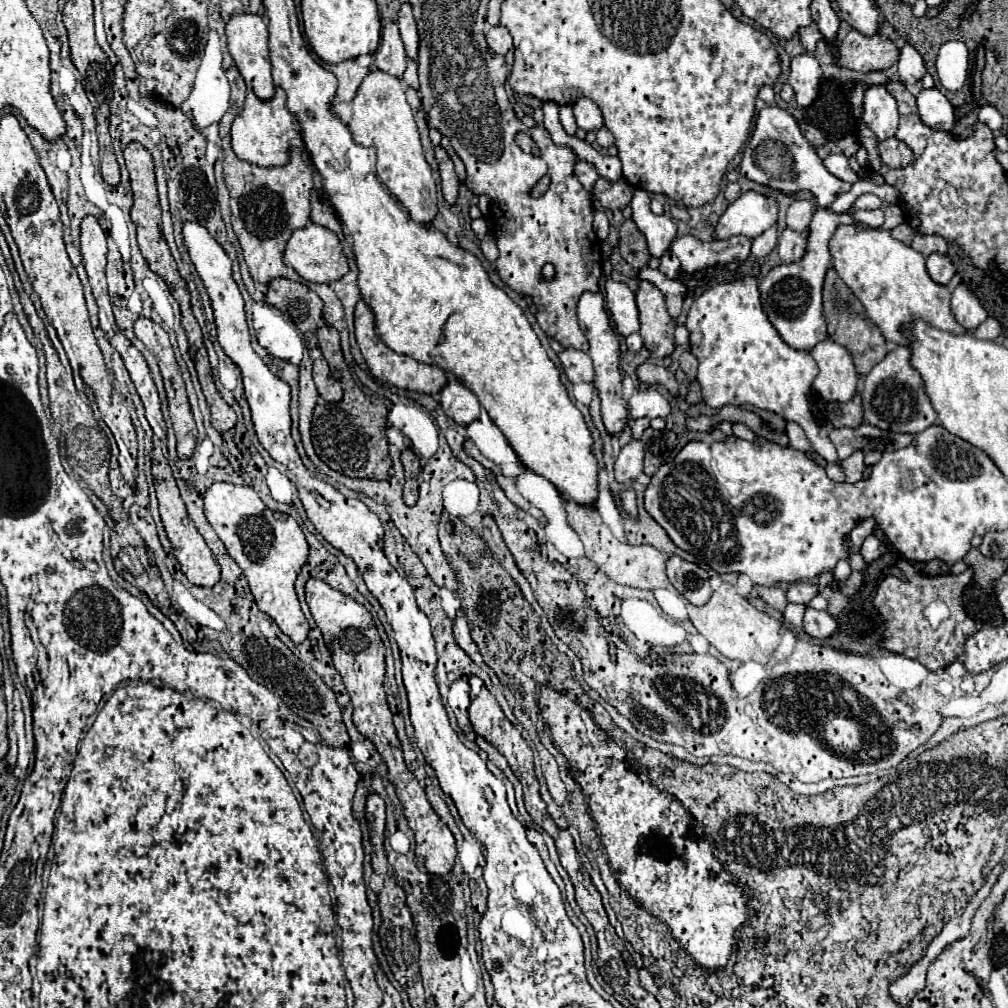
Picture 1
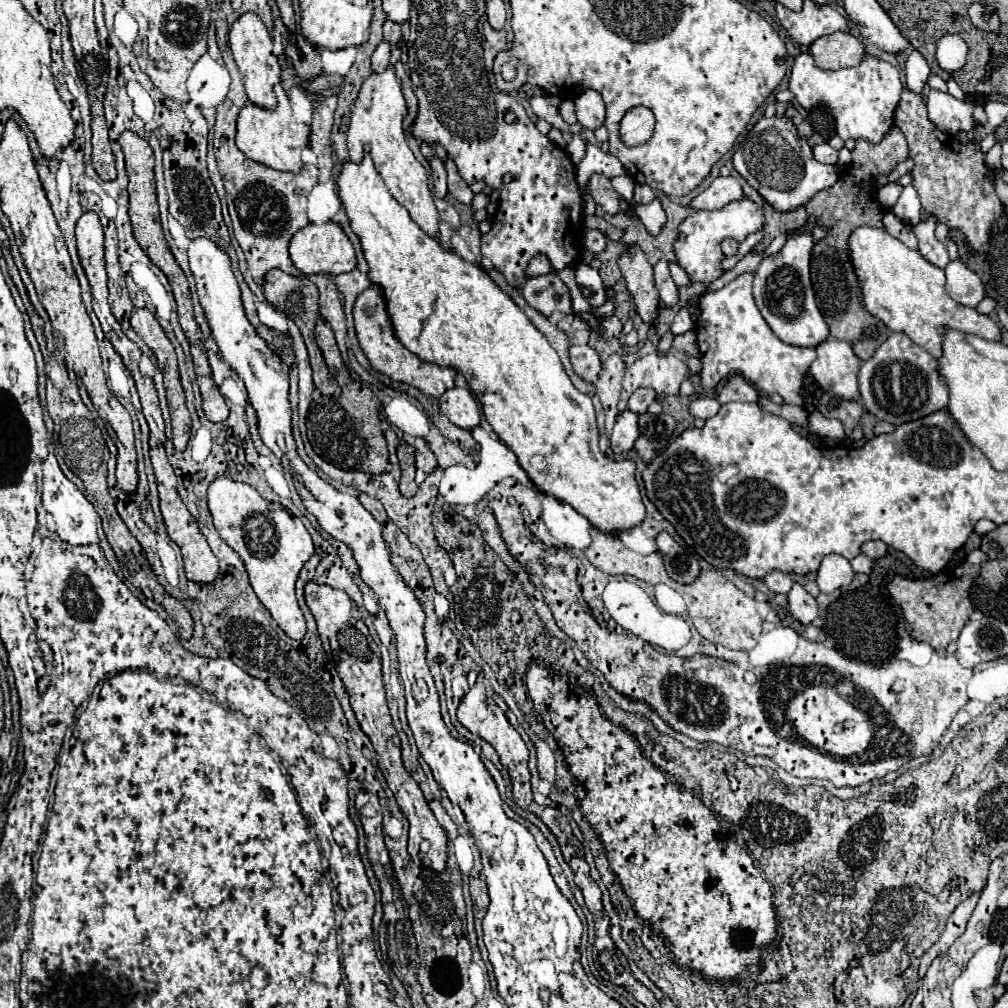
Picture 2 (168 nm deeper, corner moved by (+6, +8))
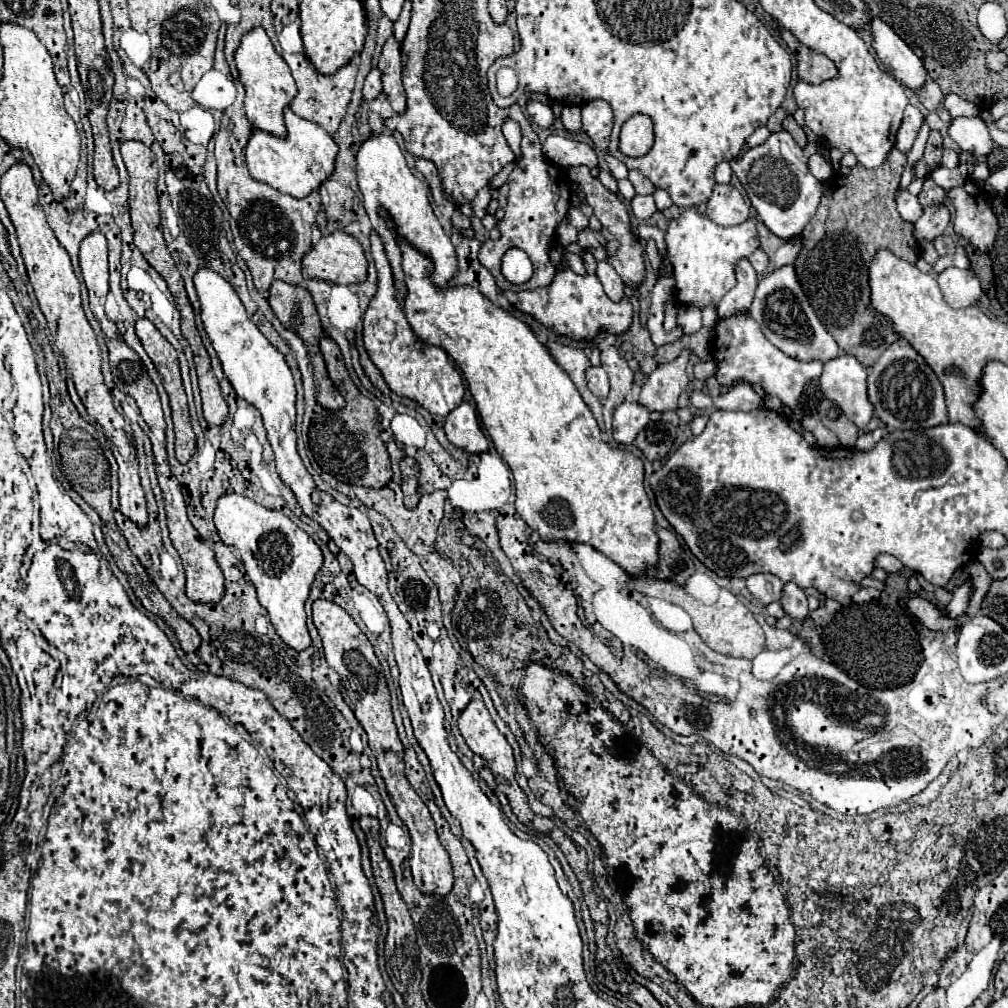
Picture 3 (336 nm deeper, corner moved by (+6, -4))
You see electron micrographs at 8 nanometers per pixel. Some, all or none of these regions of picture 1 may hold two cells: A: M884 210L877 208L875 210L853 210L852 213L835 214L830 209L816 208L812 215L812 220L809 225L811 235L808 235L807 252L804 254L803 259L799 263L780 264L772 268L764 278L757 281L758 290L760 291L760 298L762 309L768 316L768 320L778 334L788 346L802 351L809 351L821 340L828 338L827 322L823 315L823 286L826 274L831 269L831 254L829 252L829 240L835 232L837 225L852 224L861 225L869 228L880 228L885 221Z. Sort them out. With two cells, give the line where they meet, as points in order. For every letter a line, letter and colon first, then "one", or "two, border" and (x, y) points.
A: one

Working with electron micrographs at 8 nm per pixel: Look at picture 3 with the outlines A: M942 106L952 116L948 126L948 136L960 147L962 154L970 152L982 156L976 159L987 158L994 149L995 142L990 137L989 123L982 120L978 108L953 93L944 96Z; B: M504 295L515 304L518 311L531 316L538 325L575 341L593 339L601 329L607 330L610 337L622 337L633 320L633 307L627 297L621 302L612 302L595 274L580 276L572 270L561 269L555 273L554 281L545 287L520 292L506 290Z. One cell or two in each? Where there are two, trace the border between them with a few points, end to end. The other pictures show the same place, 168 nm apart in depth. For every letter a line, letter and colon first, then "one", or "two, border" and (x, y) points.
A: two, border (980, 115), (969, 117), (958, 115), (952, 117)
B: one

